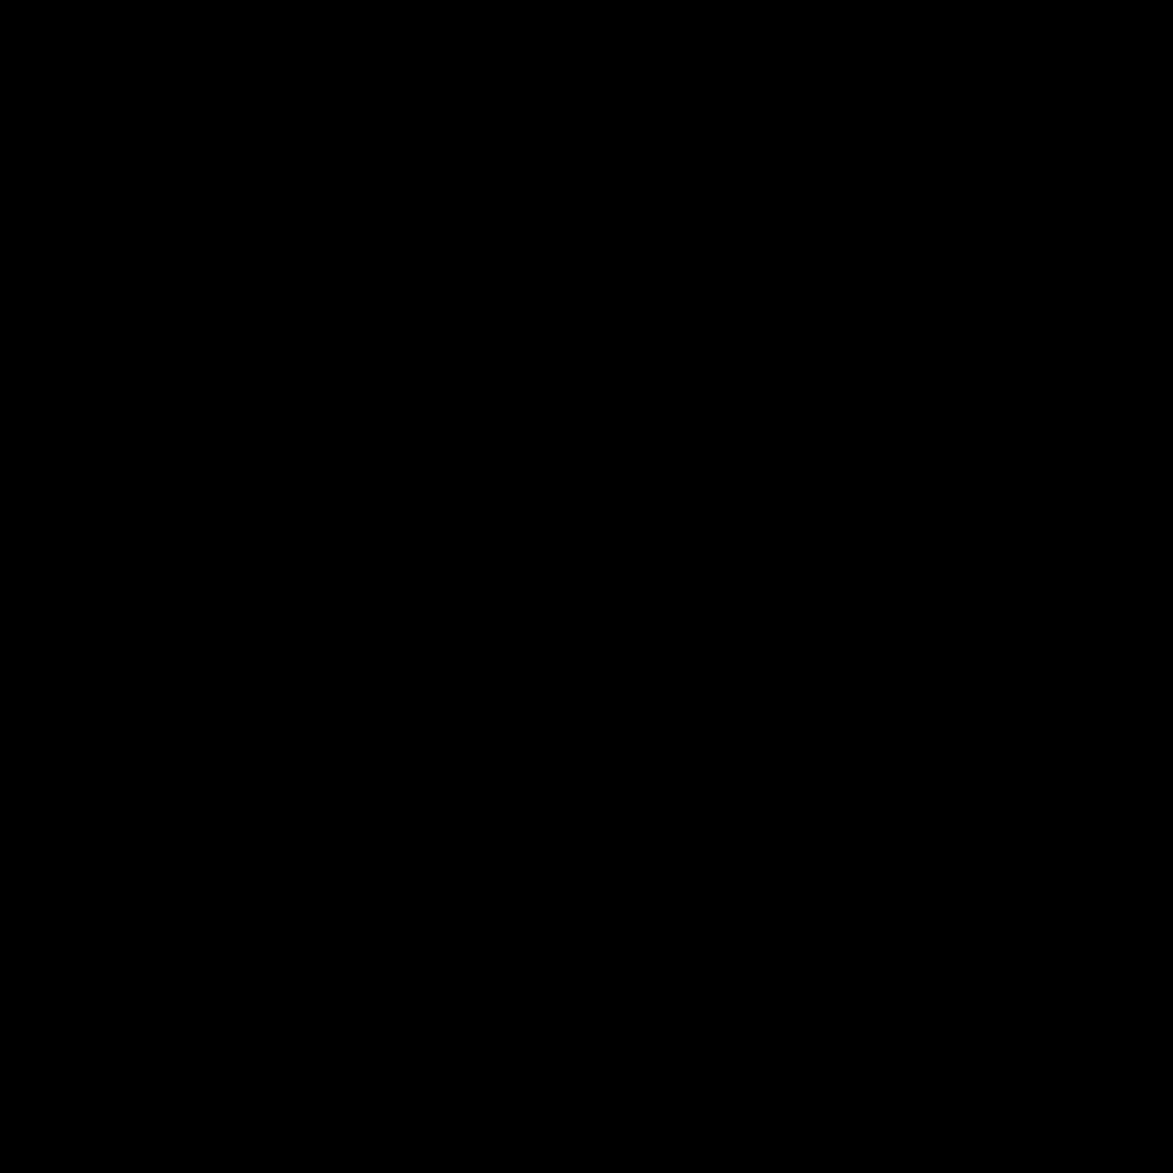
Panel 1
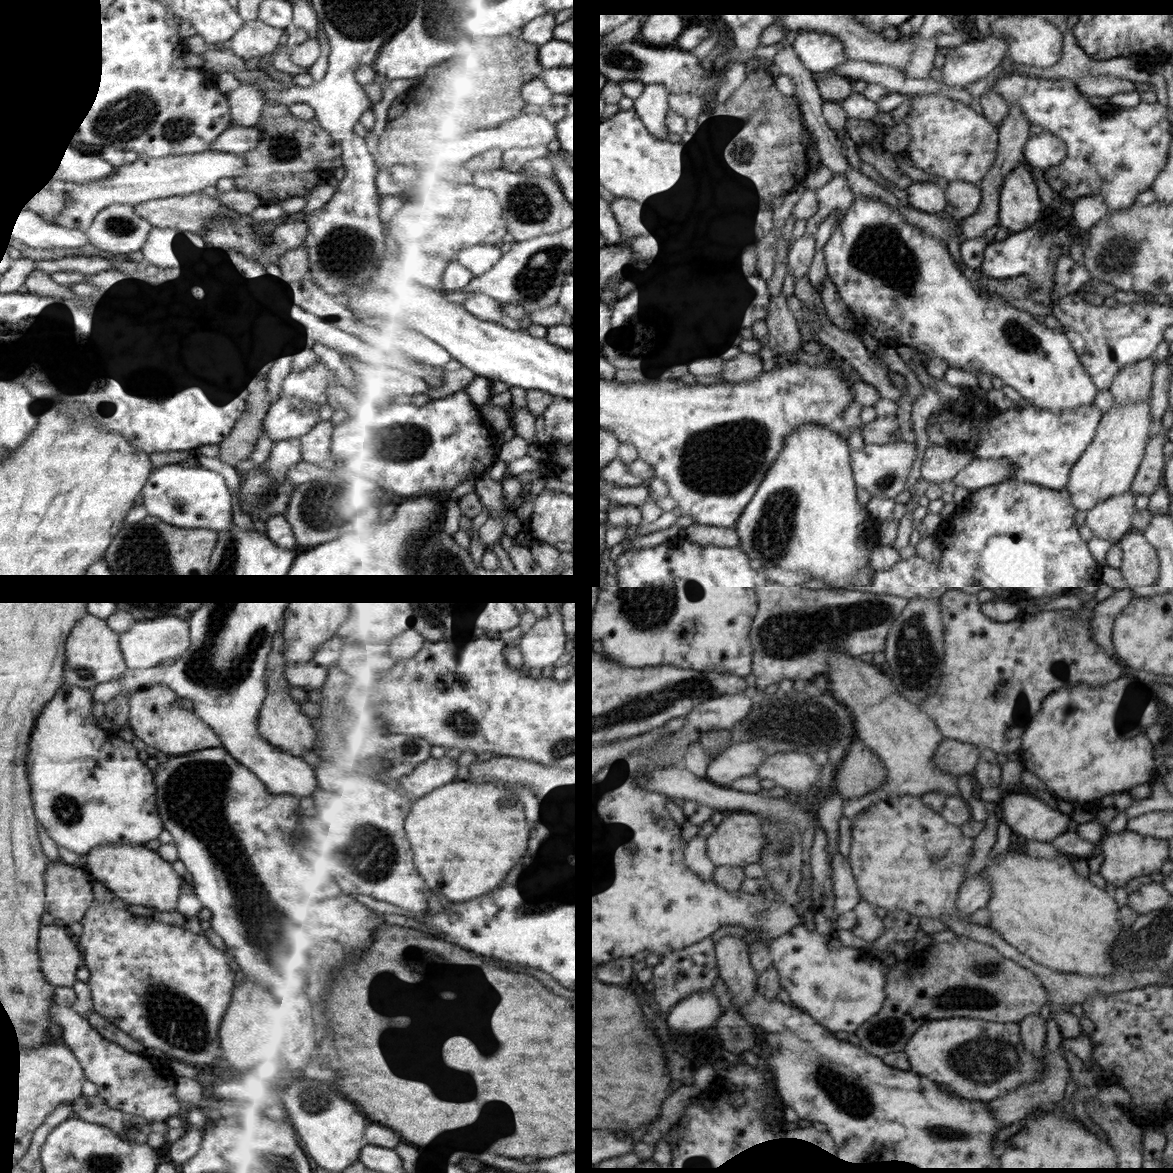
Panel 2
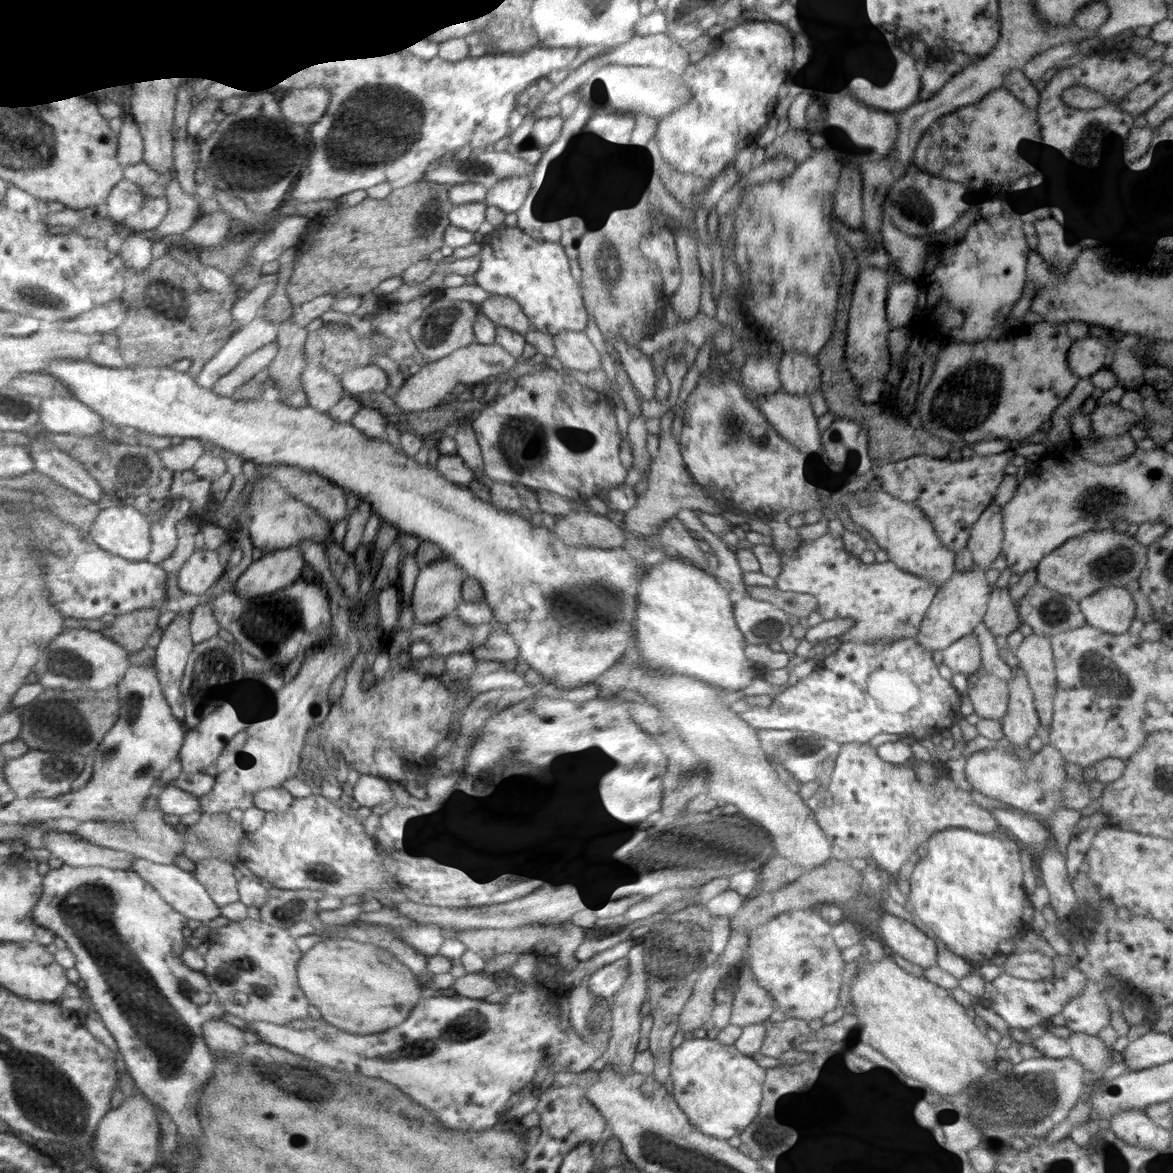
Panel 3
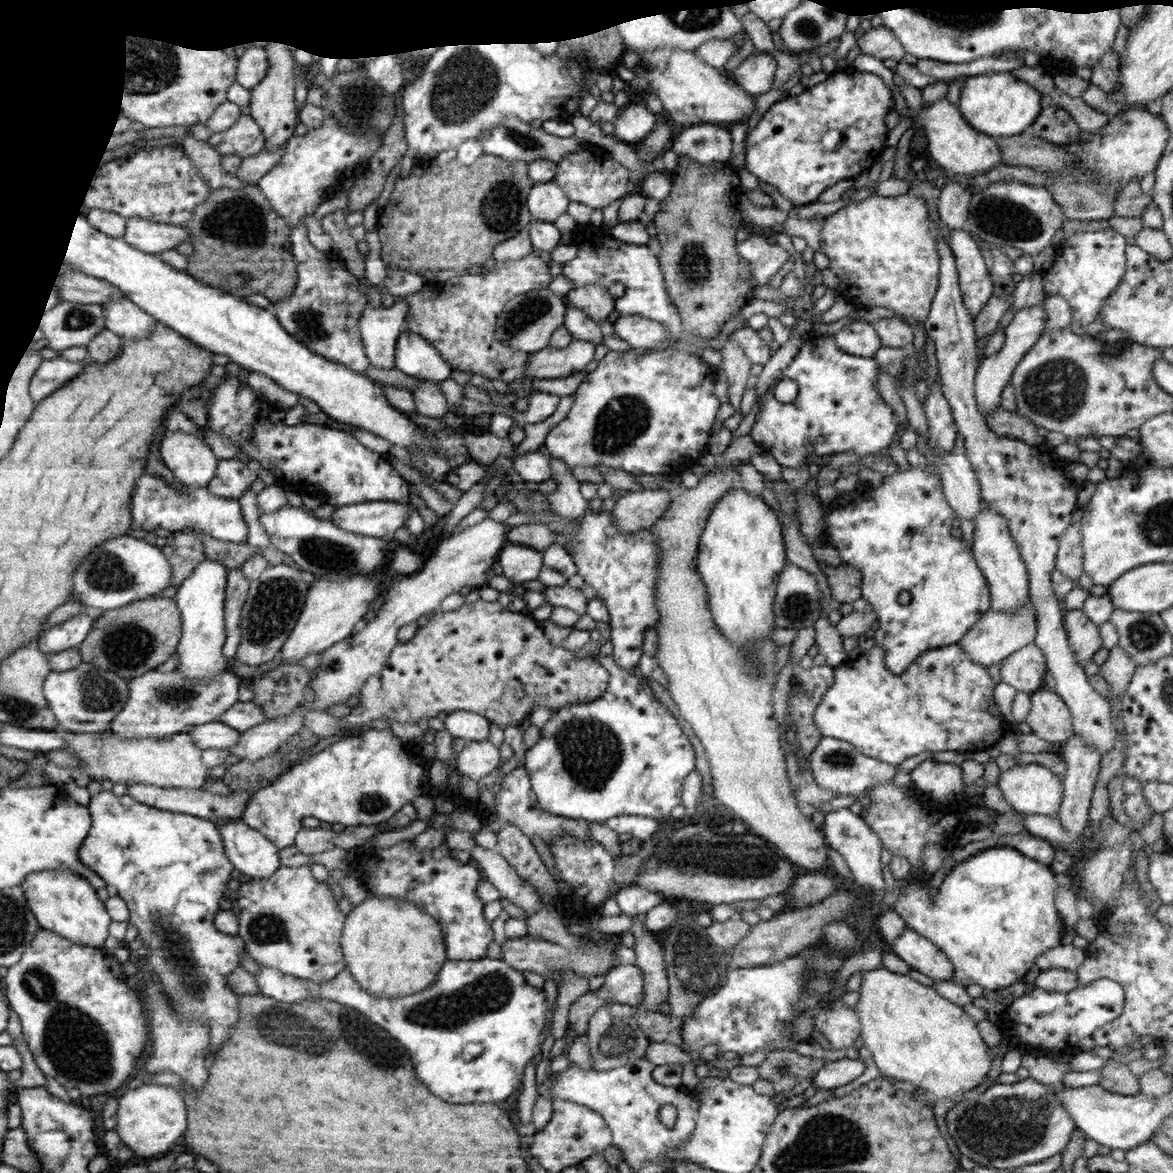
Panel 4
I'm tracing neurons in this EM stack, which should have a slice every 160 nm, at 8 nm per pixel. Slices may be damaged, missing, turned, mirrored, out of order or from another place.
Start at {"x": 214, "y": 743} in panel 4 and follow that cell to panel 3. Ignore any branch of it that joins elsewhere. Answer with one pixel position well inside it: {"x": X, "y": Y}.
{"x": 174, "y": 800}

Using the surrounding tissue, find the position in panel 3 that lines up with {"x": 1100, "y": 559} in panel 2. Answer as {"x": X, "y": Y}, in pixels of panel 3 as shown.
{"x": 963, "y": 684}

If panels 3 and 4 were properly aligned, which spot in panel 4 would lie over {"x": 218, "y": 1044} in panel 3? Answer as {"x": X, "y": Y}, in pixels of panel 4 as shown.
{"x": 254, "y": 1006}

